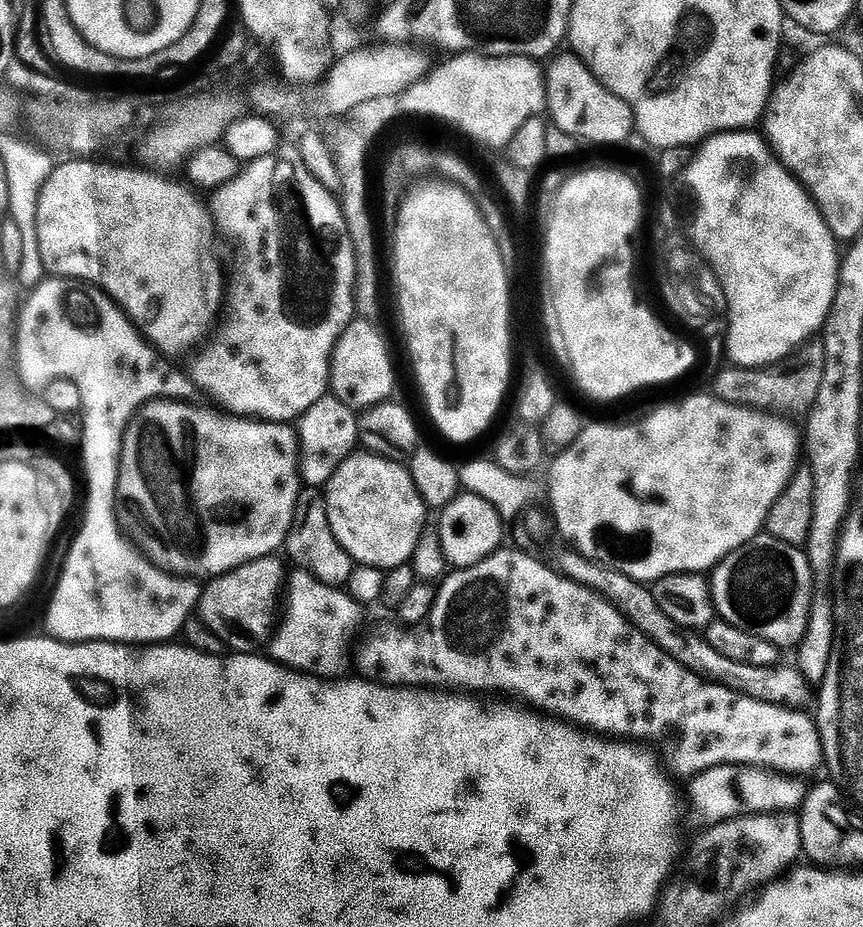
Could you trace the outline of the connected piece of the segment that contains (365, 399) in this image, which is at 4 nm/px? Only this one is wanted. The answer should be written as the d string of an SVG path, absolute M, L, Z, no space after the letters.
M353 319L332 351L332 365L328 375L331 395L337 396L342 402L346 402L346 406L357 410L367 410L375 404L385 403L391 397L388 395L396 384L388 344L376 326L371 320Z

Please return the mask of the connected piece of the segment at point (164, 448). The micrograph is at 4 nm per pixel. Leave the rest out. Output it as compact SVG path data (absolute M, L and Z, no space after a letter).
M155 398L149 400L147 404L140 405L132 413L131 419L124 427L124 440L118 447L120 473L116 478L116 490L119 499L121 501L124 499L128 503L129 510L136 515L136 520L140 523L133 532L130 532L130 539L148 557L148 561L171 576L187 578L193 582L207 582L227 572L233 572L246 562L279 553L284 548L284 539L288 536L292 525L294 510L302 487L300 437L297 429L288 422L245 418L229 414L224 410L217 410L215 407L212 407L213 409L199 408L196 404L183 404L184 402L180 398Z

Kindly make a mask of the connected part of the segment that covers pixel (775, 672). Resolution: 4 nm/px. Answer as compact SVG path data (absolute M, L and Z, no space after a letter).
M703 635L699 636L698 646L692 646L692 650L698 656L679 656L676 659L682 666L686 666L686 670L690 670L699 676L705 676L709 681L715 682L722 687L735 689L744 696L757 699L758 702L772 703L778 707L797 710L805 707L803 704L808 700L810 683L803 676L800 667L797 667L795 663L781 662L772 664L769 668L754 666L753 664L736 664L724 655L718 654Z

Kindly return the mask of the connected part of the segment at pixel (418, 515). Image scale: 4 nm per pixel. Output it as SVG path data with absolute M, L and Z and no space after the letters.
M354 454L334 474L326 486L324 501L328 507L330 530L342 542L357 565L368 564L372 568L387 570L409 563L415 554L419 538L426 525L426 505L412 481L412 473L403 463L385 460L383 456Z

